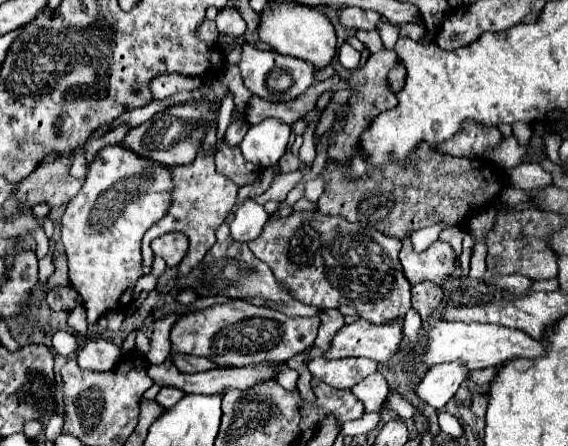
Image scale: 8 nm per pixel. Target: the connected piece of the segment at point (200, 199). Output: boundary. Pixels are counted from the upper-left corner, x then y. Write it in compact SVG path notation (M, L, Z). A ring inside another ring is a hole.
M201 146L197 158L191 164L171 168L171 180L173 180L171 206L169 206L167 214L145 232L142 239L143 275L149 274L152 267L154 253L150 247L151 241L167 232L183 232L189 238L189 252L183 258L183 262L177 266L179 274L187 274L187 270L191 270L191 266L197 266L203 260L203 256L207 254L207 250L215 244L215 232L217 232L219 224L227 218L231 206L235 204L239 188L235 184L231 184L231 180L227 176L223 176L215 170L213 154L215 154L215 150L209 150L209 154L207 154Z

